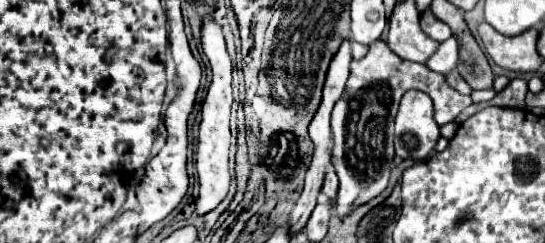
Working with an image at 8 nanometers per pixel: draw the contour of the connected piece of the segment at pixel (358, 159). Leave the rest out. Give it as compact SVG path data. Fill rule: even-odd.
M377 41L369 47L369 53L351 63L351 75L341 99L335 103L331 129L335 131L335 149L331 163L339 177L339 193L335 199L335 215L339 219L347 217L359 205L365 205L377 197L389 181L389 171L393 165L393 121L397 115L399 99L411 91L423 91L433 99L435 121L439 125L455 121L455 117L469 107L473 101L467 95L457 93L445 83L441 73L429 71L423 63L407 63L389 51L385 41Z

